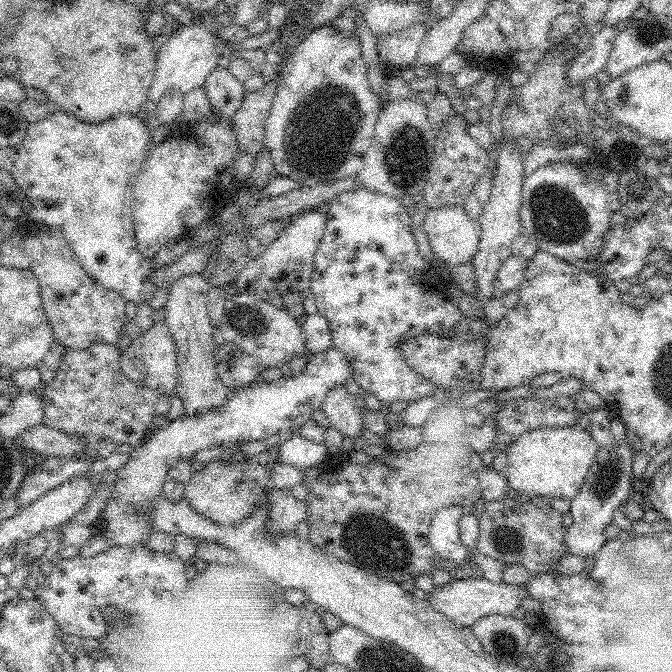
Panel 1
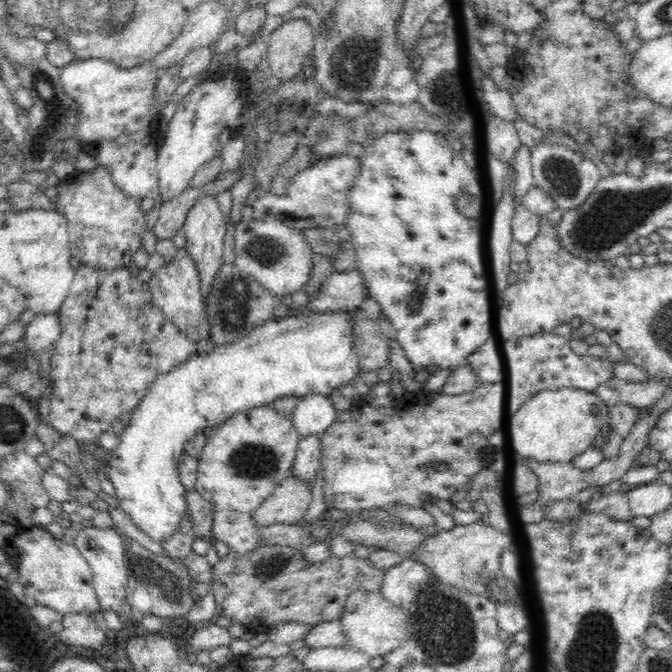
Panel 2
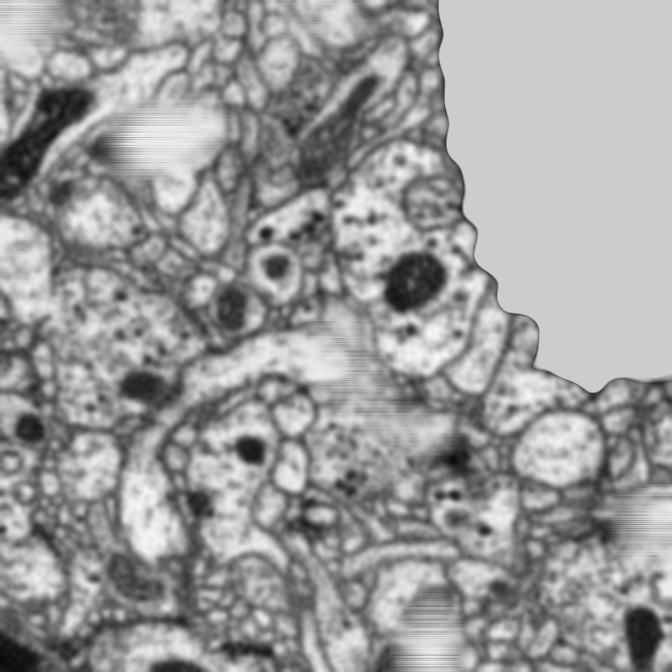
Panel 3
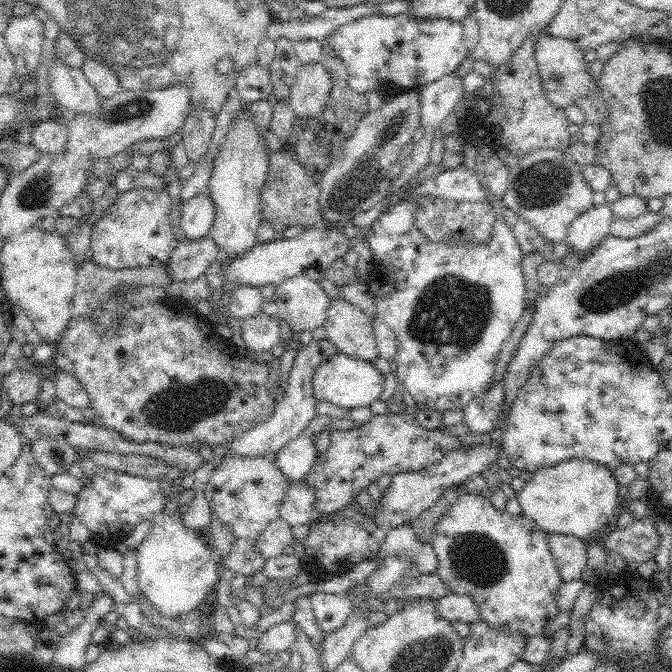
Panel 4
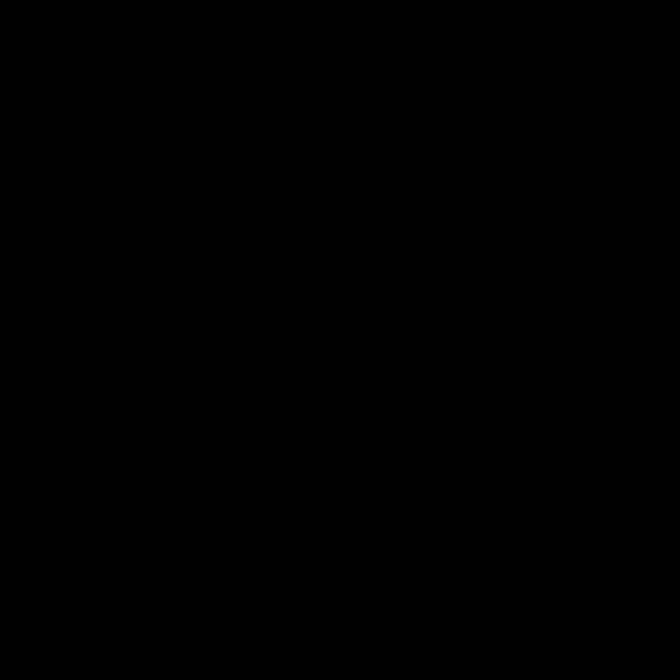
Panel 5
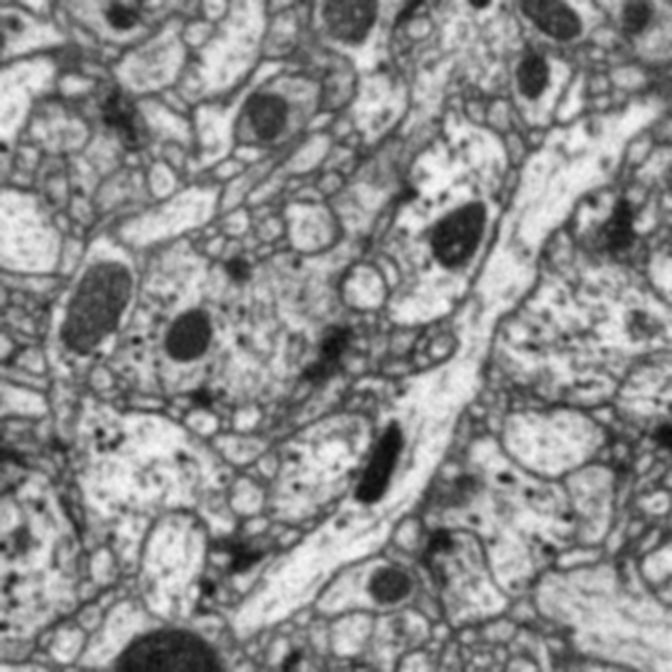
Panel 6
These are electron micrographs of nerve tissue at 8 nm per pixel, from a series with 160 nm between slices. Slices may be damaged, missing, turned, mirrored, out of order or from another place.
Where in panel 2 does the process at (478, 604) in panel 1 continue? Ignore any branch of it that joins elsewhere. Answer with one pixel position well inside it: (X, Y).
(464, 558)

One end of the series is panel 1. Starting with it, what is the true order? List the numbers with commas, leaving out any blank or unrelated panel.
1, 2, 3, 4, 6

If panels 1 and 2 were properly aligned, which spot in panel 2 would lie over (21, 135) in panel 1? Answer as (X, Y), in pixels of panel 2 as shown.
(55, 83)

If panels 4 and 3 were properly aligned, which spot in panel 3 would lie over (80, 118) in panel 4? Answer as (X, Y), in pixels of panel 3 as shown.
(45, 104)

